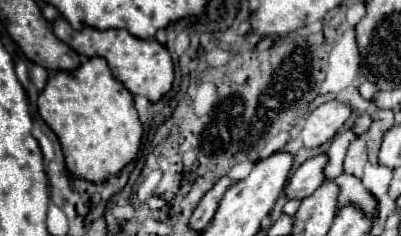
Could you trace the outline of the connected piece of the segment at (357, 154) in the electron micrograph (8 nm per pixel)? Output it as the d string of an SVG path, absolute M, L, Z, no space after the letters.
M356 137L350 147L348 147L348 153L346 153L346 159L344 159L344 171L350 173L350 175L356 175L356 177L362 177L362 169L366 165L366 143L362 137Z

